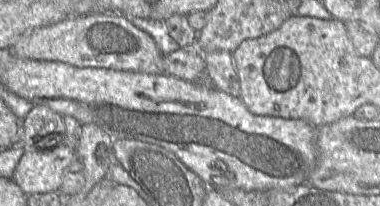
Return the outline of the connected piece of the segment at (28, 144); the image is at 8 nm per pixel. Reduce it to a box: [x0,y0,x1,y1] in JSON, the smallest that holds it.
[21,105,64,150]

